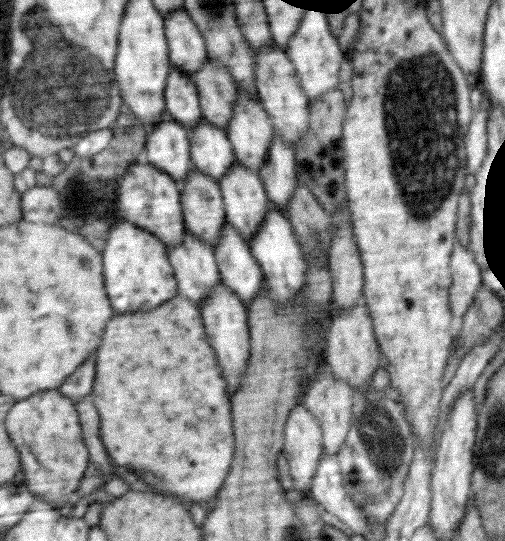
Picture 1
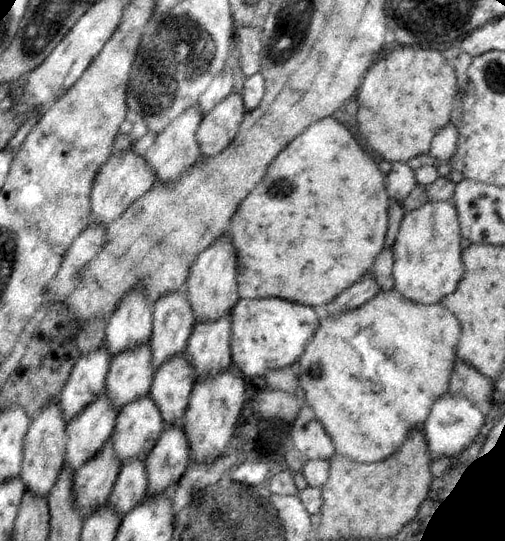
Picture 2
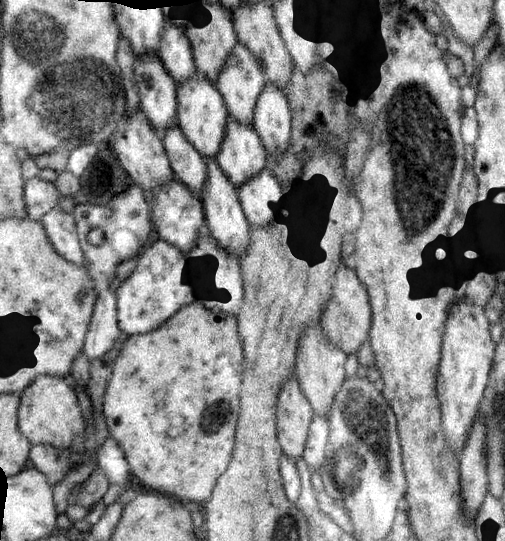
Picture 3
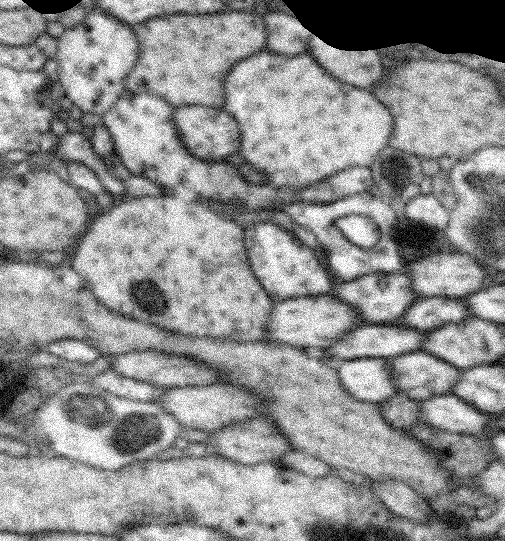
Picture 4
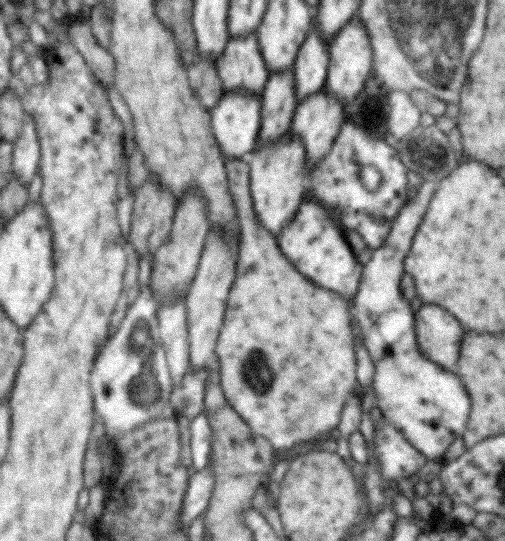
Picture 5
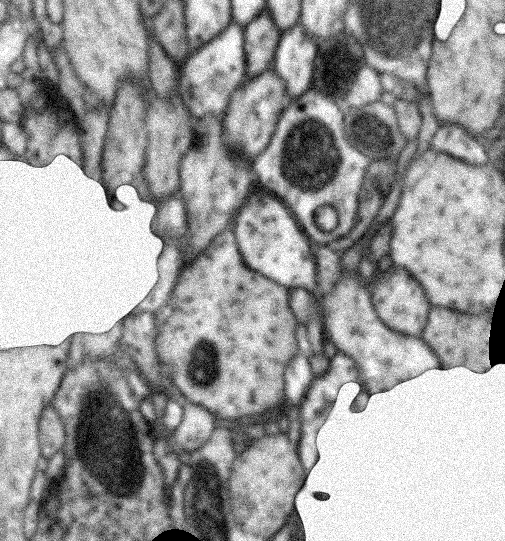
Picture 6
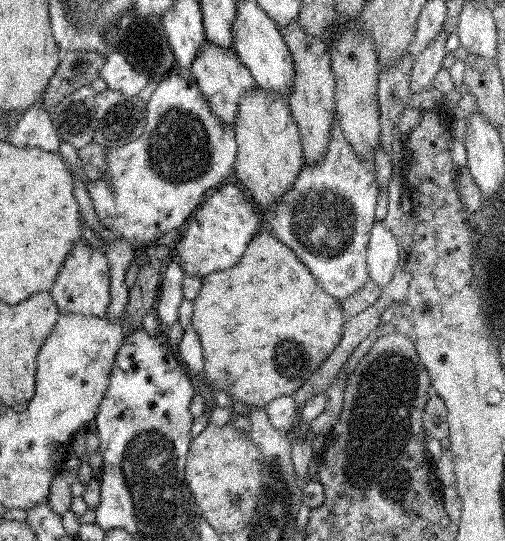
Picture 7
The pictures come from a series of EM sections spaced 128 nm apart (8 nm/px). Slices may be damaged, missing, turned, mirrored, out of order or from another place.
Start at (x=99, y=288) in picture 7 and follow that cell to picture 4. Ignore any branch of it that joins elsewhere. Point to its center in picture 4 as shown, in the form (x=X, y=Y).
(x=208, y=136)

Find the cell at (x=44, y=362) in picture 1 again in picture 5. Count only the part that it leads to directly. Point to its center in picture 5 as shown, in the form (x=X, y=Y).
(x=472, y=255)

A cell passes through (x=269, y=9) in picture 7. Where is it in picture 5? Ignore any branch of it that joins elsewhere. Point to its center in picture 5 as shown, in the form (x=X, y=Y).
(x=240, y=69)

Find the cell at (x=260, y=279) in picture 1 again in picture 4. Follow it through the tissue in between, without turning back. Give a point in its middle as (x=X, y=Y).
(x=370, y=342)

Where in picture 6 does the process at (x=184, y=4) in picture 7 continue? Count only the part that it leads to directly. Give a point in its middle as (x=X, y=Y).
(x=294, y=56)

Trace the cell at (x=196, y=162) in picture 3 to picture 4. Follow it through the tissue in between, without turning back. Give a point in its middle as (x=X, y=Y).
(x=426, y=314)

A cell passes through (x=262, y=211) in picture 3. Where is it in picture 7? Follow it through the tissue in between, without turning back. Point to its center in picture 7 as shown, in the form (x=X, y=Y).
(x=259, y=41)

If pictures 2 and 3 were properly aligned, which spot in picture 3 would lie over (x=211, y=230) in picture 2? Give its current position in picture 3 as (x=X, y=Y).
(x=251, y=342)

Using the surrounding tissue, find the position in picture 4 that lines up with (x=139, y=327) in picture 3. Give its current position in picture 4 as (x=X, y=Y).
(x=252, y=240)

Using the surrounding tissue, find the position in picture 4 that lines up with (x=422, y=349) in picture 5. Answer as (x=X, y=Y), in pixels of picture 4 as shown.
(x=203, y=143)

